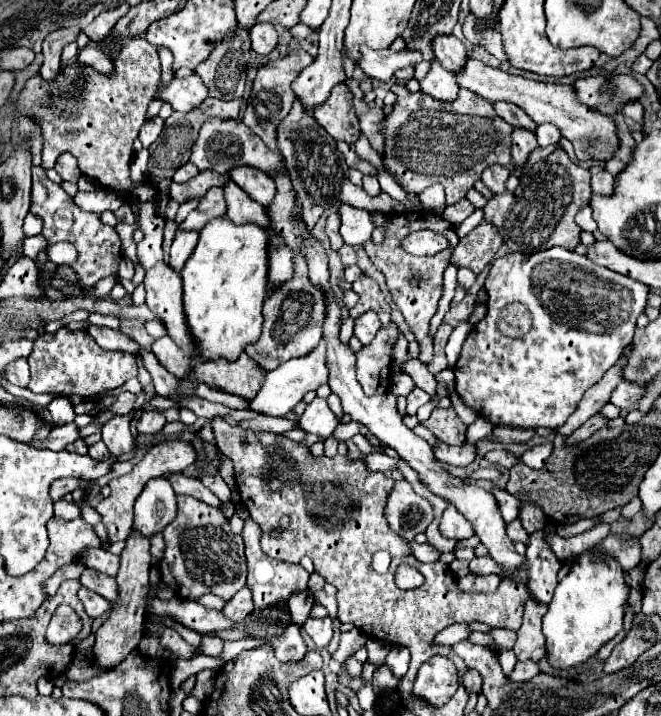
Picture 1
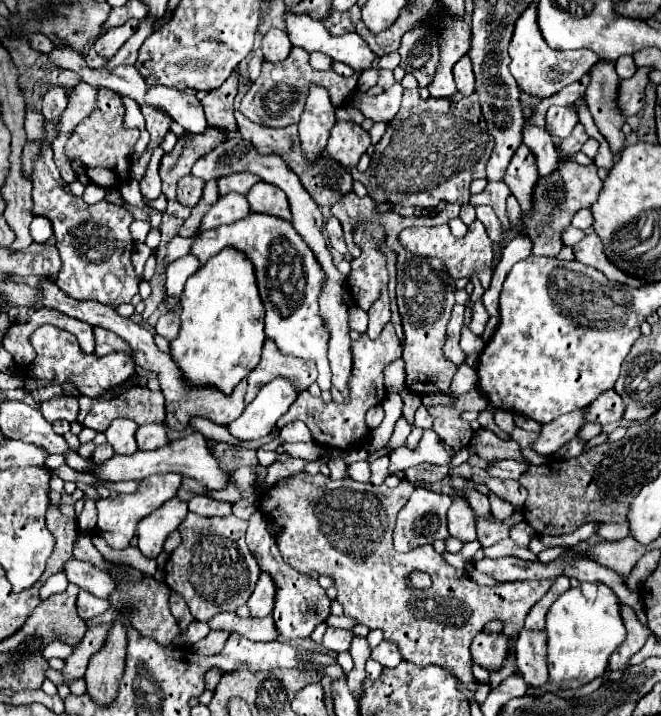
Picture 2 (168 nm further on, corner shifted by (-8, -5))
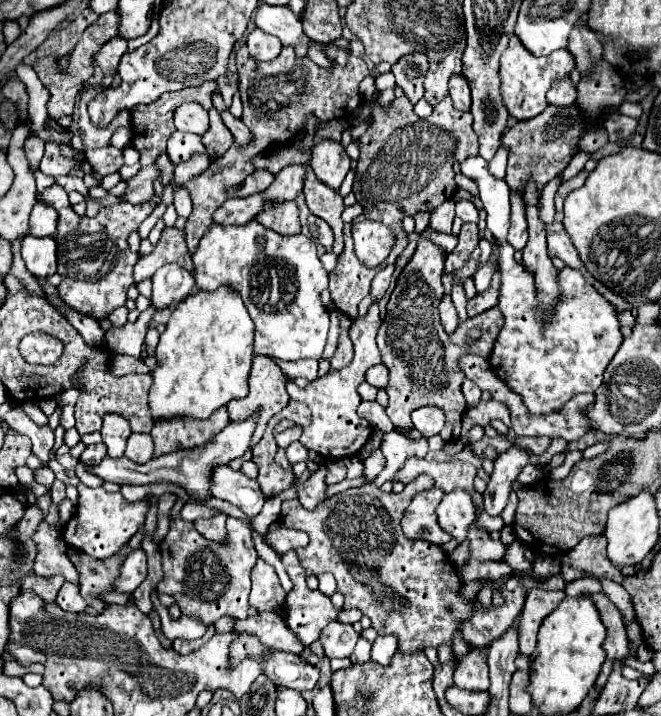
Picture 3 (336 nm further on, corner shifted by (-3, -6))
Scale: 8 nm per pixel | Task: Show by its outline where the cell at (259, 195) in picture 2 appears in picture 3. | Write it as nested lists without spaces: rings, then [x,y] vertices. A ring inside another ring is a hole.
[[[267,202],[263,212],[257,214],[257,222],[279,232],[279,234],[297,234],[301,232],[299,210],[295,202]]]

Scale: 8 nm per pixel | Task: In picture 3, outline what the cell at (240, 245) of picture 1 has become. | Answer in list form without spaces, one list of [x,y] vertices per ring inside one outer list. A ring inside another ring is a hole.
[[[221,284],[217,290],[197,290],[177,304],[171,320],[167,322],[165,332],[161,334],[157,346],[157,368],[151,372],[153,386],[149,392],[149,406],[153,420],[173,418],[173,416],[193,416],[209,418],[217,408],[229,404],[233,398],[243,398],[247,394],[247,378],[253,362],[253,338],[255,326],[247,308],[241,300],[241,294],[229,284]]]

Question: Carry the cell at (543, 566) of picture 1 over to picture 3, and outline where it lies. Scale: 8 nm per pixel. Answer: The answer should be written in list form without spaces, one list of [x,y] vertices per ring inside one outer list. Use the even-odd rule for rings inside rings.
[[[533,588],[525,598],[525,606],[517,618],[519,622],[519,652],[533,654],[537,646],[537,630],[547,614],[551,614],[565,598],[565,590]]]

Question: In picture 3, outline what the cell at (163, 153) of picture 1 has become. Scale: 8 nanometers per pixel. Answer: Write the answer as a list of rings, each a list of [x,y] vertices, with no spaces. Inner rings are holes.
[[[157,164],[141,168],[137,176],[133,176],[131,180],[127,180],[129,190],[127,190],[127,194],[123,198],[127,202],[131,202],[131,204],[151,202],[155,198],[155,188],[153,188],[155,178],[161,178],[161,170],[159,170]]]

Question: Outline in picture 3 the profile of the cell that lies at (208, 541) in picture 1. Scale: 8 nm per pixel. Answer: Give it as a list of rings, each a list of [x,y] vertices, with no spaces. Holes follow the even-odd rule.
[[[179,516],[171,520],[169,534],[161,542],[163,558],[163,580],[157,584],[157,592],[171,594],[185,614],[199,614],[203,624],[213,624],[223,616],[245,618],[247,616],[247,596],[249,596],[249,572],[257,562],[257,552],[251,540],[251,530],[247,522],[237,518],[227,518],[227,542],[219,544],[203,538],[193,522],[185,522]]]

